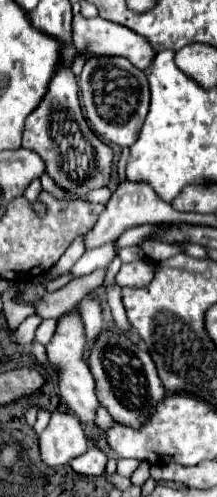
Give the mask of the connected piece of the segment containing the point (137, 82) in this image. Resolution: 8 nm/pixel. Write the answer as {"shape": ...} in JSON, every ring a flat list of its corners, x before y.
{"shape":[[90,58,86,60,80,74,80,92,86,120,88,124,92,124,92,130,96,132,96,136,100,136,100,140,118,144,122,148,132,146,138,140,138,132,144,124,150,104,148,78,142,70,130,66,126,58]]}

